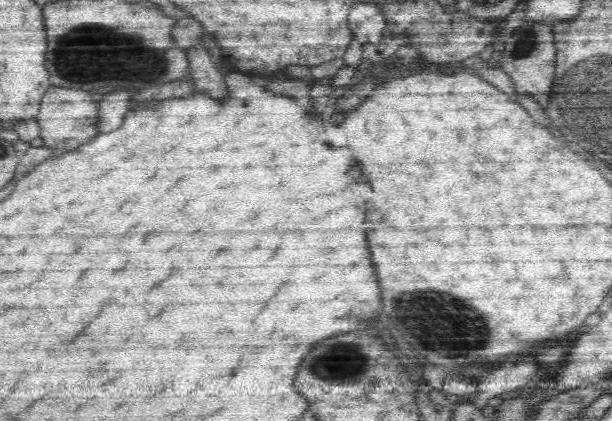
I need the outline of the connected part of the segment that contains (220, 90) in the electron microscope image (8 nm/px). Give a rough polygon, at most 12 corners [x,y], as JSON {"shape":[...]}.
{"shape":[[201,44],[185,52],[188,79],[217,101],[231,91]]}

